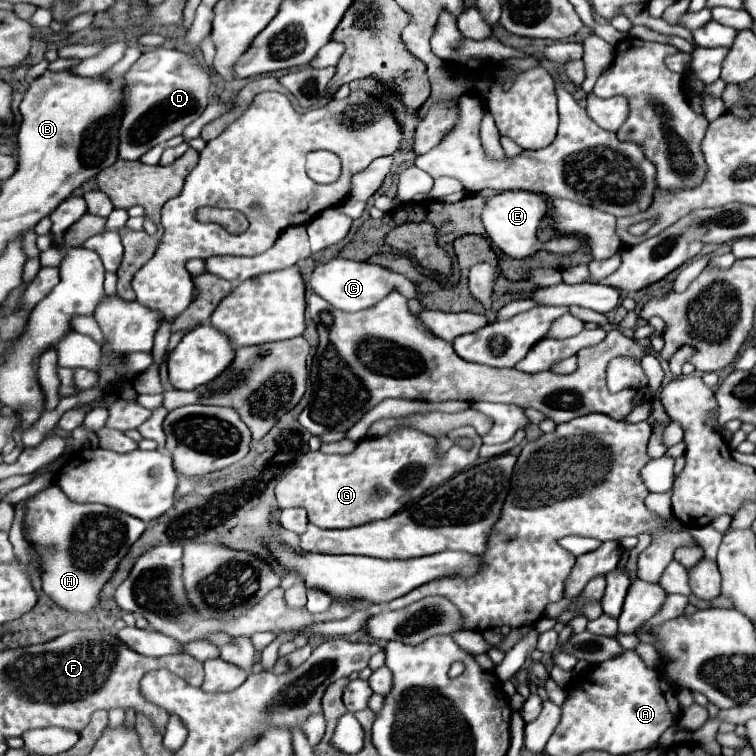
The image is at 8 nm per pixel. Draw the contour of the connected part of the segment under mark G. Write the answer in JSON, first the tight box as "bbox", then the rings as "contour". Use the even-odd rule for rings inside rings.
{"bbox":[275,426,481,528],"contour":[[[403,426],[397,430],[391,430],[379,438],[363,438],[351,454],[323,454],[323,452],[307,452],[283,468],[282,478],[275,488],[275,496],[281,508],[299,506],[305,508],[309,514],[309,522],[313,522],[319,528],[353,528],[371,520],[389,518],[395,512],[399,512],[407,502],[413,498],[419,498],[423,492],[427,492],[433,486],[441,486],[451,476],[457,476],[459,472],[471,468],[477,464],[479,448],[481,448],[481,436],[475,432],[473,426],[461,426],[447,434],[449,438],[469,438],[473,446],[469,450],[461,446],[453,446],[445,454],[445,464],[439,464],[435,458],[435,444],[437,440],[425,432],[419,432],[415,428]],[[377,488],[383,492],[377,494]]]}

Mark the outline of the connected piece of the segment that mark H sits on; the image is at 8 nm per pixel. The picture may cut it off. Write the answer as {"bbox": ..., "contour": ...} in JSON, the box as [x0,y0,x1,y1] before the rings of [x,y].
{"bbox":[21,484,145,614],"contour":[[[51,484],[49,488],[41,490],[39,494],[27,498],[23,510],[25,510],[25,516],[21,520],[21,528],[25,532],[25,540],[51,550],[41,556],[41,560],[43,560],[43,572],[41,572],[43,592],[47,596],[51,596],[51,600],[55,600],[55,604],[59,604],[63,610],[79,612],[79,614],[85,614],[85,612],[91,612],[97,608],[99,594],[101,594],[103,586],[113,576],[119,562],[129,552],[131,544],[145,530],[143,520],[129,516],[125,512],[119,512],[119,510],[107,508],[105,504],[79,504],[75,500],[69,500],[57,484]]]}

